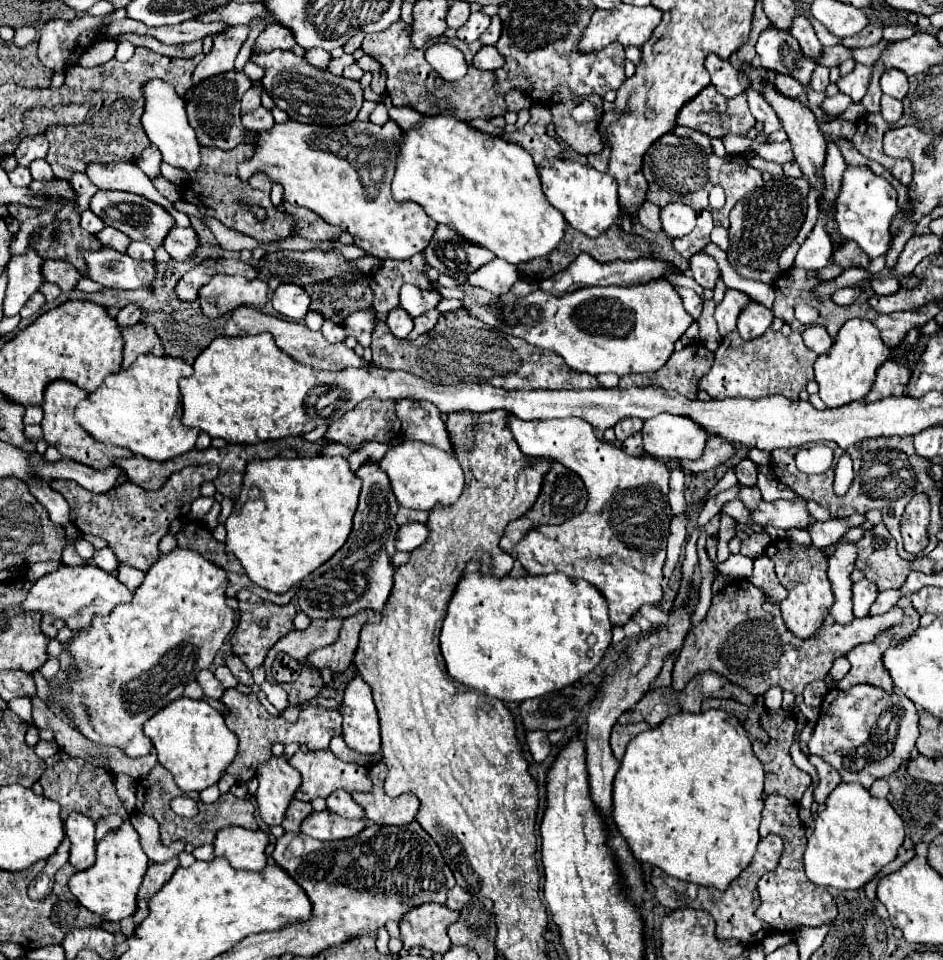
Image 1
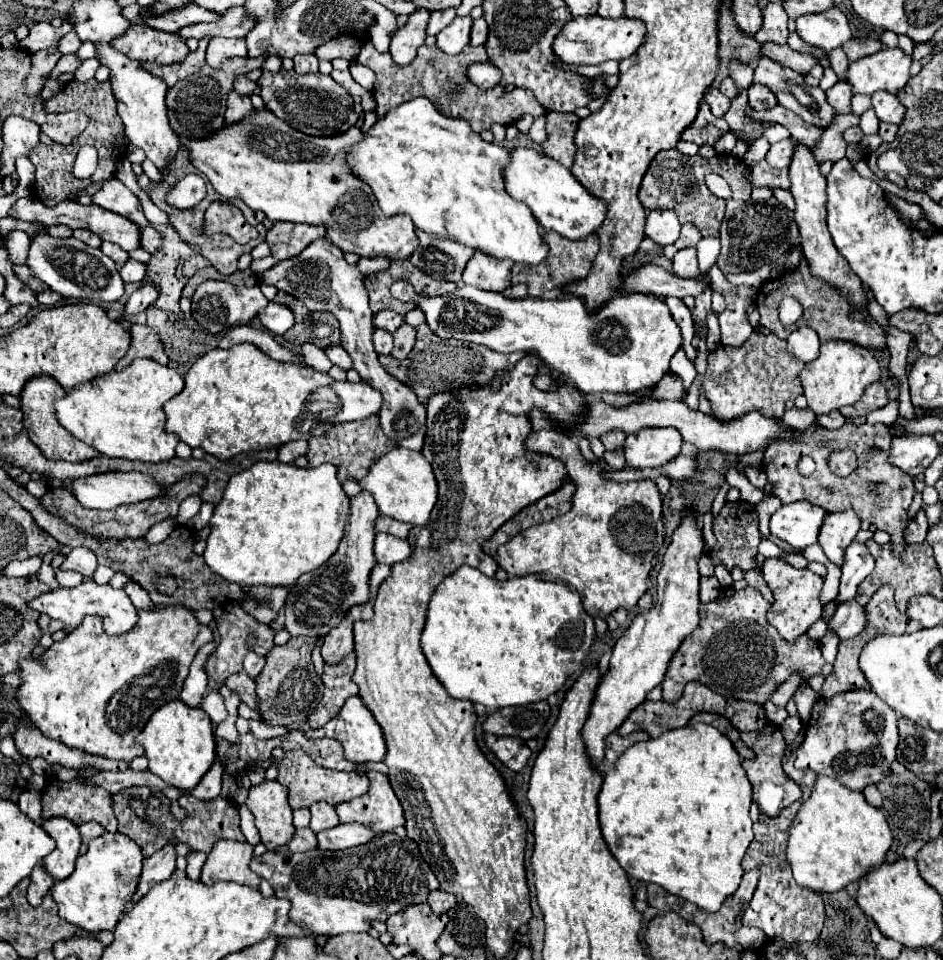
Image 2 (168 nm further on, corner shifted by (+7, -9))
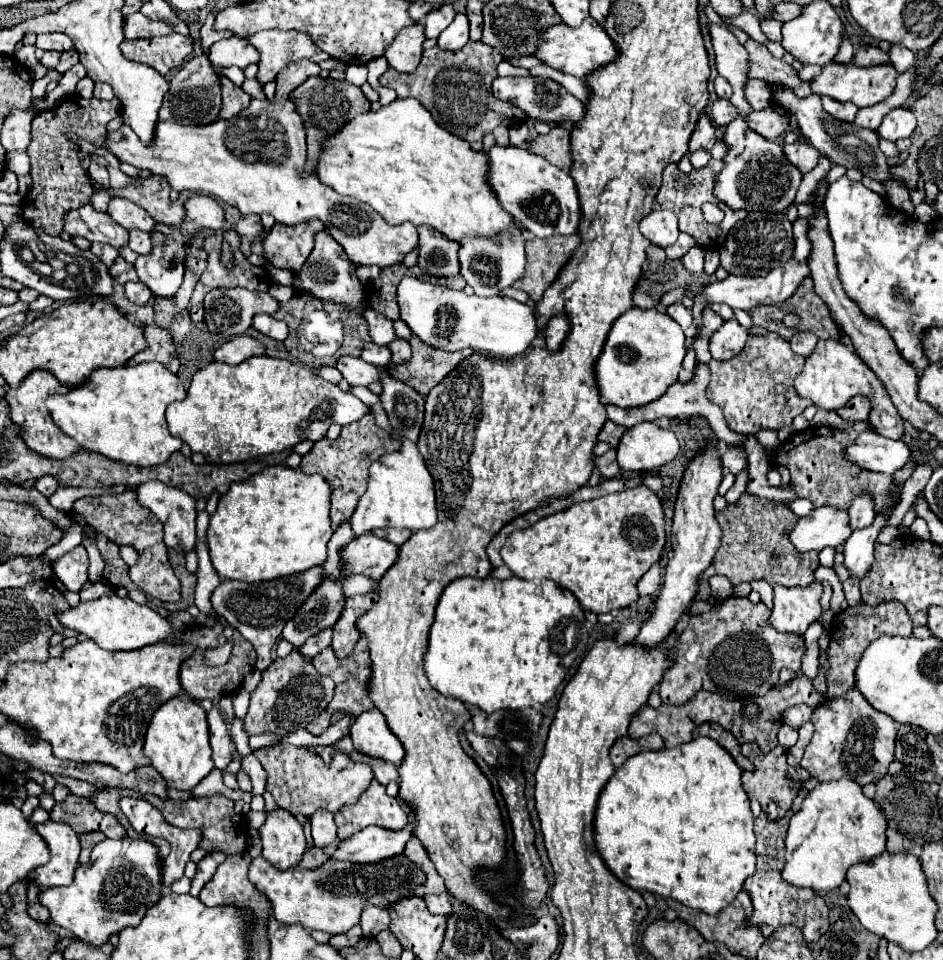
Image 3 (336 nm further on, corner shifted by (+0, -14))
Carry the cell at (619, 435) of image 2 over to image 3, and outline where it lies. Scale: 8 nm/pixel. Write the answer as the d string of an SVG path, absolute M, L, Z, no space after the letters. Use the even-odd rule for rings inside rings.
M606 420L606 424L602 426L598 438L600 438L602 442L608 442L612 448L618 448L622 434L624 434L624 428L620 428L618 424L612 424L612 420Z

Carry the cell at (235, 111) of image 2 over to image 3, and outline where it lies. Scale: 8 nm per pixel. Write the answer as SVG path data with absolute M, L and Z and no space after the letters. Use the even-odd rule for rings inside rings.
M222 76L222 80L220 80L220 82L222 82L222 88L224 88L220 118L228 120L228 118L236 116L240 110L244 110L244 108L250 104L250 100L252 100L252 98L250 98L242 88L234 86L226 76Z

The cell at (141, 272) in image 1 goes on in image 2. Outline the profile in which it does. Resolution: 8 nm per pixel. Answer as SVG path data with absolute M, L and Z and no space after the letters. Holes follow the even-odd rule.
M41 233L31 239L27 267L31 275L45 283L51 291L59 293L67 299L85 299L85 301L117 301L123 295L123 279L115 269L115 263L101 253L101 249L93 249L81 243L75 237L55 239L49 233Z

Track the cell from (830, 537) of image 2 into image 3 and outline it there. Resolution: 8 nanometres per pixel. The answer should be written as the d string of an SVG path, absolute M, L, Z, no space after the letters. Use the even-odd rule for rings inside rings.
M862 494L856 498L848 510L850 514L850 530L866 528L874 522L874 510L872 510L872 498L868 494Z

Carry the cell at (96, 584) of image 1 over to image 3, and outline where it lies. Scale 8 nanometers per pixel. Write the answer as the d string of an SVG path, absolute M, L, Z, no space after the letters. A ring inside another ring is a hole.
M116 594L102 596L90 602L80 602L74 608L56 612L56 616L66 628L72 628L82 636L94 640L104 650L136 650L136 648L144 648L148 644L166 640L172 634L170 624L156 610L148 606L140 606L134 600L120 598Z

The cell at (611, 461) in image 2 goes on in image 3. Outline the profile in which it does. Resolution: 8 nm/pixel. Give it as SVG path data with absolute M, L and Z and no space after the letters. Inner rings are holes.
M608 450L606 454L598 456L598 458L596 458L596 466L600 468L600 472L602 472L604 478L618 476L618 474L620 474L620 466L618 466L618 462L616 462L616 450Z

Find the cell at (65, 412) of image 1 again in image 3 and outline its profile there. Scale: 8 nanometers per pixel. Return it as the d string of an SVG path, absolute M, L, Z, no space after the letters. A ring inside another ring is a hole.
M44 370L30 372L28 378L24 380L24 384L20 384L20 388L16 388L16 390L14 390L14 388L8 388L8 392L6 392L6 402L8 402L8 406L10 406L12 422L14 422L16 426L20 426L24 442L26 442L32 450L36 450L36 452L40 452L40 454L44 454L44 456L48 456L48 458L56 458L56 460L70 458L70 456L74 456L76 452L82 450L82 446L80 446L76 440L72 440L70 436L66 436L66 434L54 424L48 408L44 406L44 402L46 402L48 396L52 396L52 394L68 394L68 392L70 392L68 386L60 384L50 372L44 372Z

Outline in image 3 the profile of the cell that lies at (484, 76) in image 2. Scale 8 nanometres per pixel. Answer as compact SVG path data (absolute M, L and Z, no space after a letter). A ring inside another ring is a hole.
M494 78L492 82L492 94L500 100L512 100L516 106L520 106L526 116L530 120L544 120L544 122L564 122L564 120L572 120L578 122L582 120L582 116L586 114L586 106L584 102L580 102L578 98L574 98L572 94L568 94L560 84L556 84L550 78Z

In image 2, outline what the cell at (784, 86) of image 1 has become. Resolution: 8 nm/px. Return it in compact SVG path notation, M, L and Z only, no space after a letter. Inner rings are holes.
M753 83L751 87L749 87L749 105L751 105L751 109L757 109L757 111L761 111L761 109L769 109L769 107L775 107L777 105L777 97L765 87L765 85L757 85L757 83Z

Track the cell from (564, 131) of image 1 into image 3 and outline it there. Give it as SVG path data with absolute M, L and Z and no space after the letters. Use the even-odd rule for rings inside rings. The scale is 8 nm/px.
M552 126L552 130L546 136L538 136L528 144L528 150L544 156L550 164L570 170L572 168L572 156L570 156L570 132L562 126Z

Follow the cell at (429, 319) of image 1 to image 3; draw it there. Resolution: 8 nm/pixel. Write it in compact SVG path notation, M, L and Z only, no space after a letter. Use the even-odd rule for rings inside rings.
M394 338L390 344L390 350L392 350L392 362L396 362L396 364L404 364L412 356L412 346L404 338Z

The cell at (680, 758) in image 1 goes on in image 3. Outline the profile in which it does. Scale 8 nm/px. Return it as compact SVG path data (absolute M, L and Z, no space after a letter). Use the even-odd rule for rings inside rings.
M698 736L692 738L686 744L680 744L676 748L662 748L662 750L652 750L652 752L640 752L632 758L628 758L616 772L614 776L608 780L608 784L604 786L604 790L600 792L598 798L598 806L596 806L596 816L594 816L594 840L596 840L596 848L600 852L600 856L604 858L604 862L608 864L608 868L630 888L634 890L648 890L666 898L674 898L678 902L682 902L684 906L702 910L706 914L716 914L722 908L726 908L728 904L732 904L732 900L736 898L736 894L742 890L744 880L748 876L754 874L756 870L756 856L754 856L754 846L756 846L756 836L754 836L754 816L750 810L750 800L742 788L742 770L738 768L736 760L730 756L730 752L726 752L716 740L708 738L708 736Z

